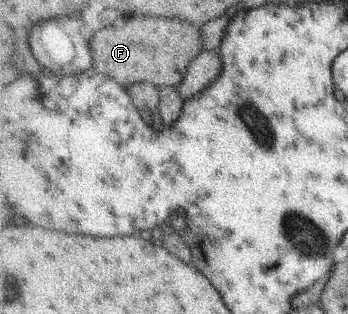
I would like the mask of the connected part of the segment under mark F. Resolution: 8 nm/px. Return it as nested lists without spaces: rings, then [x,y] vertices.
[[[122,16],[119,21],[94,29],[89,40],[94,54],[94,70],[112,76],[122,87],[130,84],[153,84],[178,88],[186,80],[191,63],[200,54],[202,40],[198,26],[188,21]]]

